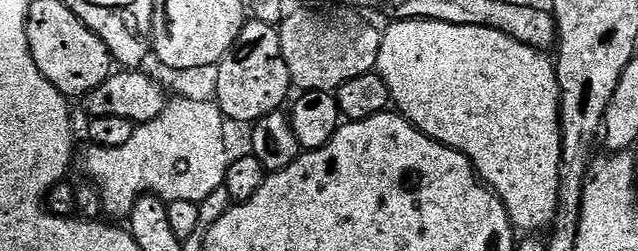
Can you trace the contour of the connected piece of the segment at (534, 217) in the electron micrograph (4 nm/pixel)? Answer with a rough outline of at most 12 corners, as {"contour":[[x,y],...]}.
{"contour":[[394,21],[393,108],[515,230],[558,210],[558,71],[492,27]]}

